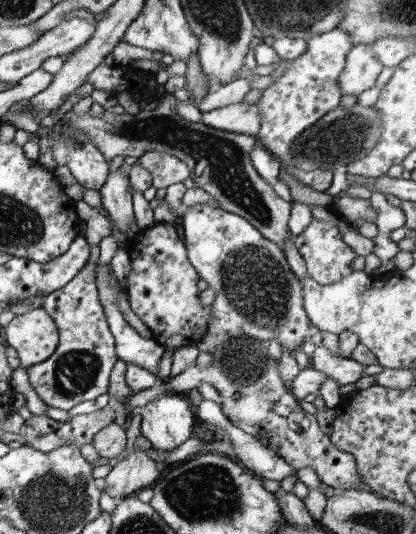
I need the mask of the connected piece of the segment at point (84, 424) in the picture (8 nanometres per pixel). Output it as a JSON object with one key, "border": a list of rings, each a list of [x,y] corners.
{"border":[[[110,406],[89,410],[87,415],[76,415],[65,423],[48,415],[32,415],[25,421],[22,434],[28,446],[49,453],[52,449],[72,445],[80,449],[93,442],[99,430],[113,422],[115,412]]]}

